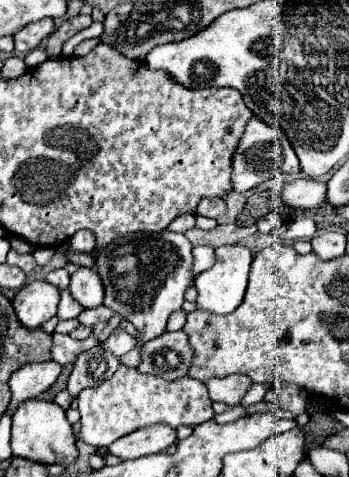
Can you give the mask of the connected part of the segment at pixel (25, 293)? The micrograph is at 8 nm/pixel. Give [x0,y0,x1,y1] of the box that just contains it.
[13,280,59,328]

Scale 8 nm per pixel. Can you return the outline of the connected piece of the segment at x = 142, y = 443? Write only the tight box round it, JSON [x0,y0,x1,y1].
[109,424,177,460]

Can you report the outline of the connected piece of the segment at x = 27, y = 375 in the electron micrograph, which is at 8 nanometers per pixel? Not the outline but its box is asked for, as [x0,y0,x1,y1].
[8,362,61,415]

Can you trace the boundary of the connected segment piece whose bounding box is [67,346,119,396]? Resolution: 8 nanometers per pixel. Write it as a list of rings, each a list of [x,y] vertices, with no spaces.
[[[95,346],[93,350],[81,354],[81,358],[75,362],[73,372],[69,376],[67,390],[69,394],[77,396],[83,388],[93,388],[107,378],[111,378],[119,368],[119,360],[111,354],[105,354],[101,346]]]

